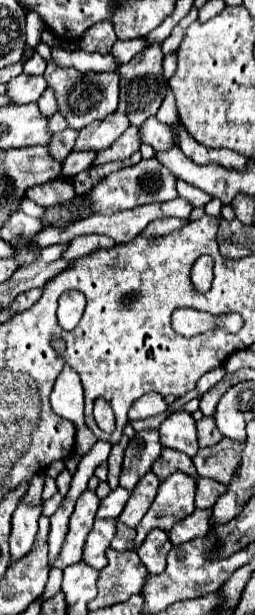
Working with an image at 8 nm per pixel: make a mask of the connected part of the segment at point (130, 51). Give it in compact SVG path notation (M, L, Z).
M137 38L137 40L127 40L127 42L121 42L117 40L115 46L111 48L111 56L117 64L123 64L123 62L129 62L135 54L139 54L143 48L147 48L147 42L145 38Z

